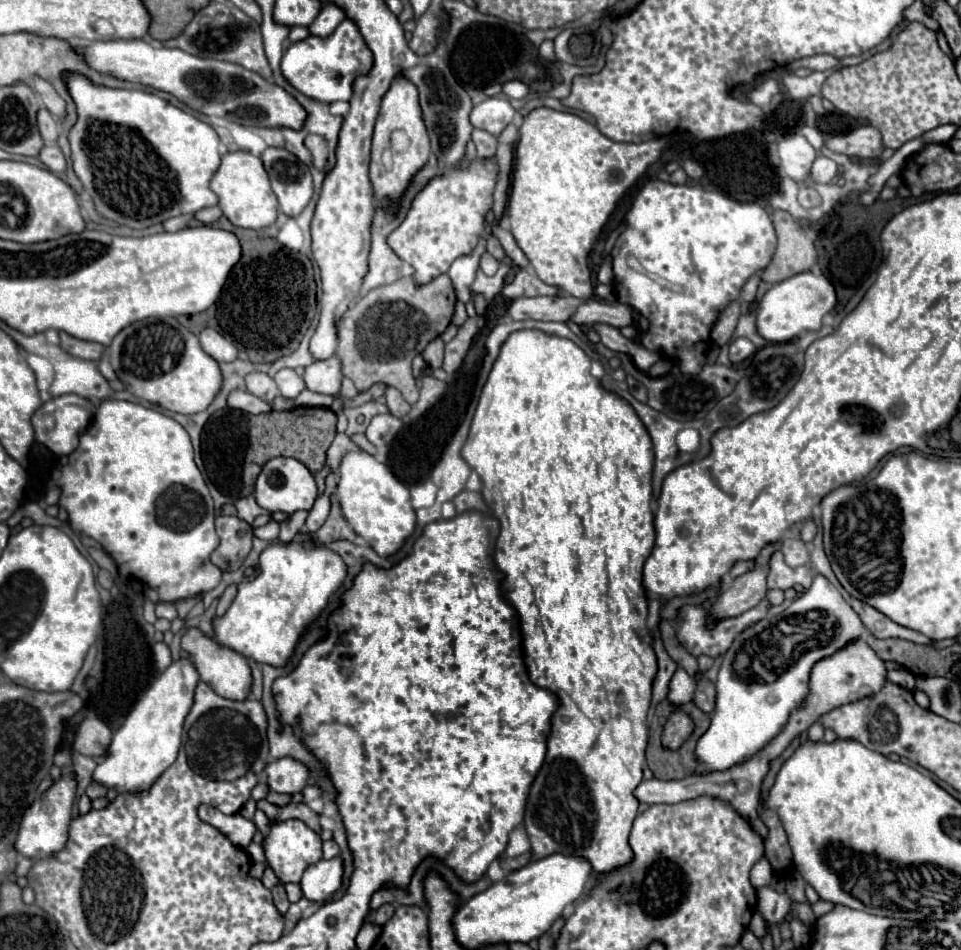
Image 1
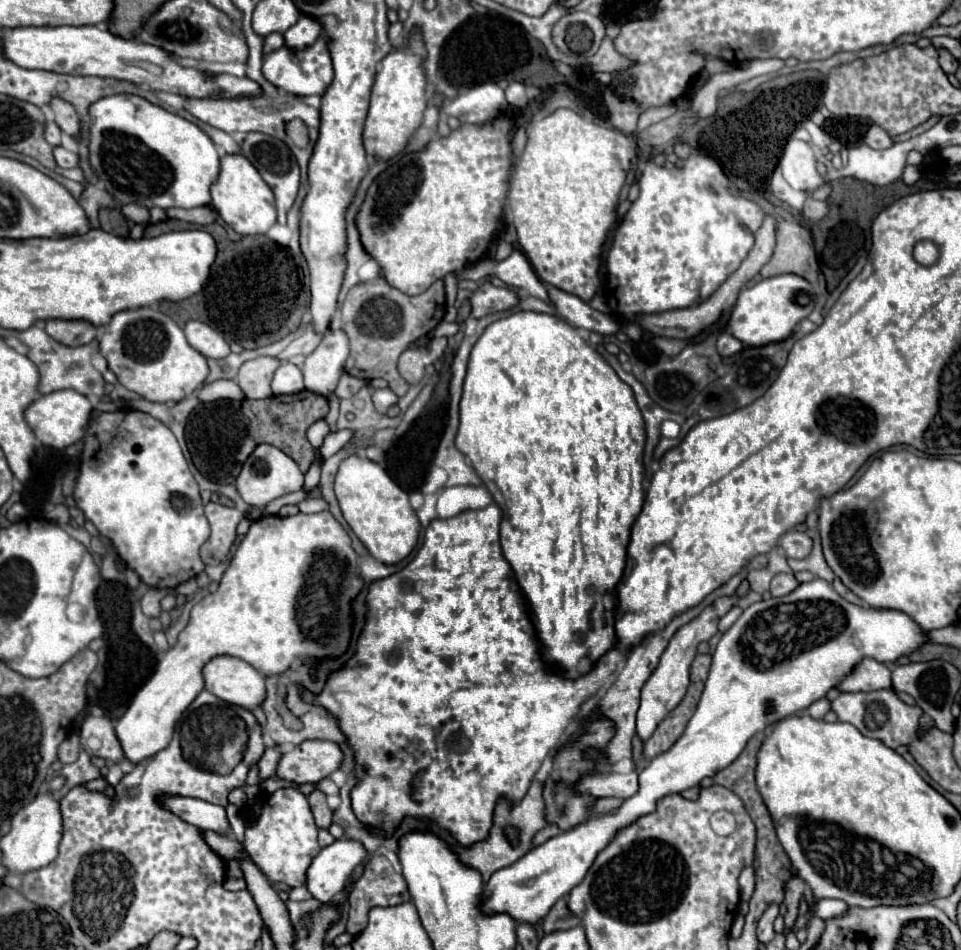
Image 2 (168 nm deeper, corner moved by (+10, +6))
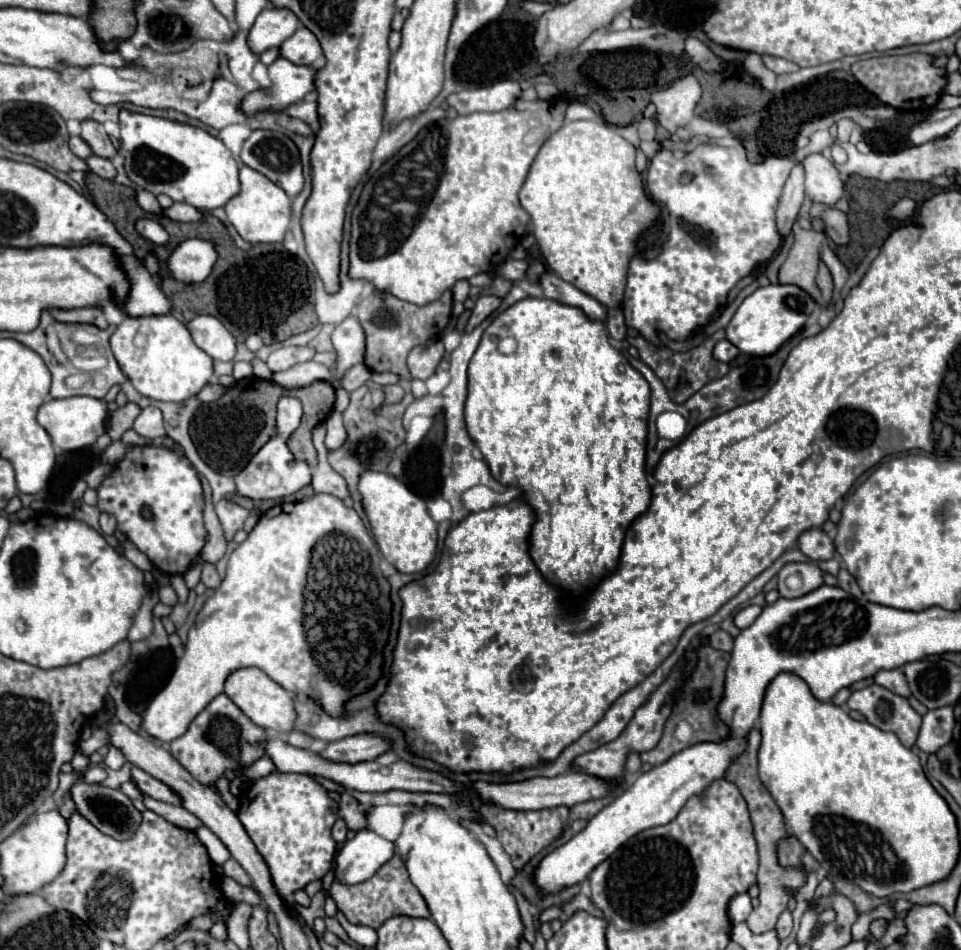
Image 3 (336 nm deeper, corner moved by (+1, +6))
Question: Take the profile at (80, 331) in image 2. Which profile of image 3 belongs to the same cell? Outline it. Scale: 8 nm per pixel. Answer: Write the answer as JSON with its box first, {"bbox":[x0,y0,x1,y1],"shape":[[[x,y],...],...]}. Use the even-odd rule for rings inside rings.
{"bbox":[50,307,108,329],"shape":[[[84,307],[84,309],[70,309],[70,311],[50,309],[50,313],[60,323],[90,323],[90,325],[96,325],[98,329],[108,327],[108,323],[104,319],[104,313],[98,307]]]}

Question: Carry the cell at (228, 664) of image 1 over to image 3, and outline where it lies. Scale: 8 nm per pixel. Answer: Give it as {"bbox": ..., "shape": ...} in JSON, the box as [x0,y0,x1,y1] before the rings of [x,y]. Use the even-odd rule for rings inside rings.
{"bbox":[224,667,296,733],"shape":[[[244,667],[236,669],[234,673],[228,675],[224,683],[224,693],[260,727],[264,729],[274,729],[278,733],[288,733],[292,731],[292,723],[296,719],[294,713],[294,703],[286,689],[282,689],[278,683],[274,683],[262,669],[258,667]]]}

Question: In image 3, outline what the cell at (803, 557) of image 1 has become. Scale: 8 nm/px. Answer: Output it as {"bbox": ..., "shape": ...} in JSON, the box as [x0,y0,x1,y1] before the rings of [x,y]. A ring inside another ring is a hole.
{"bbox":[798,529,834,561],"shape":[[[808,529],[798,537],[798,549],[808,555],[812,561],[832,559],[834,557],[834,545],[830,543],[828,535],[822,529]]]}

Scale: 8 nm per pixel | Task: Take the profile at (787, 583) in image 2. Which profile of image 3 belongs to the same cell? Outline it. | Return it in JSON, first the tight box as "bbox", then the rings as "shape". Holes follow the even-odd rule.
{"bbox":[778,563,822,599],"shape":[[[786,563],[778,573],[778,581],[782,587],[786,587],[786,589],[780,589],[780,593],[790,591],[790,599],[794,599],[794,597],[802,597],[802,595],[814,591],[816,587],[820,587],[822,585],[822,571],[814,563]],[[794,573],[800,575],[800,579],[802,579],[802,587],[796,591],[786,587],[786,579]]]}

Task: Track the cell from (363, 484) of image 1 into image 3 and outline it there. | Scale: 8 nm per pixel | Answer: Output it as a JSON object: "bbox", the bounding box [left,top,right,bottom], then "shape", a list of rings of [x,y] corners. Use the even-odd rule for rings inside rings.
{"bbox":[358,471,436,573],"shape":[[[366,471],[358,481],[362,507],[370,521],[380,553],[402,573],[424,571],[436,553],[436,521],[430,517],[424,499],[414,495],[400,479],[382,471]]]}

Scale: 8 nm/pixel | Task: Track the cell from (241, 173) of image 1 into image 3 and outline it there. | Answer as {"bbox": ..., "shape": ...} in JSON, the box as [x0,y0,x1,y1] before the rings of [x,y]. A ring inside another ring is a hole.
{"bbox":[226,165,290,243],"shape":[[[248,165],[240,167],[240,193],[234,195],[226,205],[228,221],[236,227],[242,239],[248,243],[278,243],[284,239],[284,233],[290,223],[290,197],[274,185],[266,175],[250,169]]]}

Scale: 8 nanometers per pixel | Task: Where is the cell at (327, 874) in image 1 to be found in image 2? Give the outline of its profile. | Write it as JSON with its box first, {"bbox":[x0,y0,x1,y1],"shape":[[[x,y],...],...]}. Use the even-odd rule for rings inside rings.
{"bbox":[307,839,367,903],"shape":[[[337,839],[313,859],[307,873],[307,887],[313,897],[321,903],[333,901],[357,871],[357,867],[367,859],[367,849],[355,839]]]}

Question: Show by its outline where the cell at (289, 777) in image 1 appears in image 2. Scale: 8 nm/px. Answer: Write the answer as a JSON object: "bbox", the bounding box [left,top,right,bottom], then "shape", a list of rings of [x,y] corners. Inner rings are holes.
{"bbox":[277,741,343,783],"shape":[[[305,741],[285,753],[277,765],[277,775],[295,783],[317,783],[341,767],[343,751],[333,741]]]}

